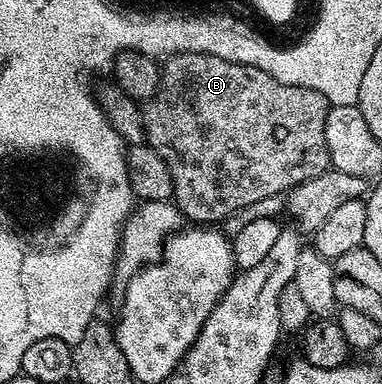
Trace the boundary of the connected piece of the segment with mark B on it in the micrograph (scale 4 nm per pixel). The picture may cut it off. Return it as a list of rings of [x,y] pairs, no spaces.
[[[186,51],[174,54],[168,61],[170,63],[166,67],[164,65],[163,74],[160,76],[160,90],[157,92],[156,98],[150,99],[143,111],[143,139],[153,152],[166,163],[173,182],[172,202],[176,204],[186,220],[190,219],[193,222],[190,224],[224,224],[226,219],[244,212],[246,210],[244,207],[253,207],[256,203],[261,203],[264,199],[279,194],[280,191],[281,194],[288,193],[292,187],[311,181],[322,175],[324,171],[330,170],[329,150],[325,140],[325,122],[329,116],[331,104],[323,97],[323,93],[319,93],[315,89],[287,85],[259,68],[248,67],[242,63],[232,63],[221,57],[208,55],[205,51]]]

